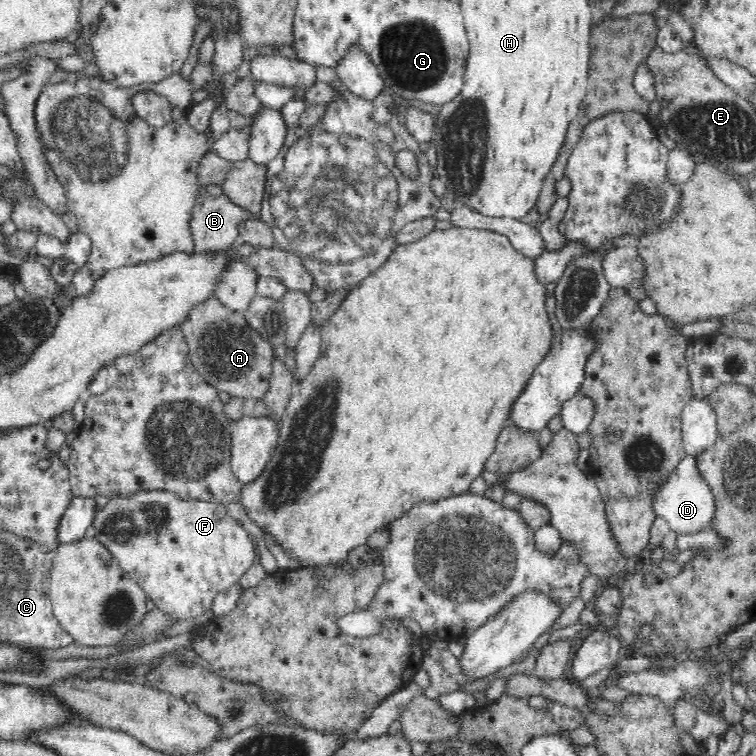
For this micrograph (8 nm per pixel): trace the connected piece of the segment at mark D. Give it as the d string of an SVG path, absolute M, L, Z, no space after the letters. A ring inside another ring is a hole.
M687 455L677 464L668 479L654 492L651 508L657 517L664 518L671 530L679 535L693 535L709 527L714 514L714 497L696 468L695 457Z

